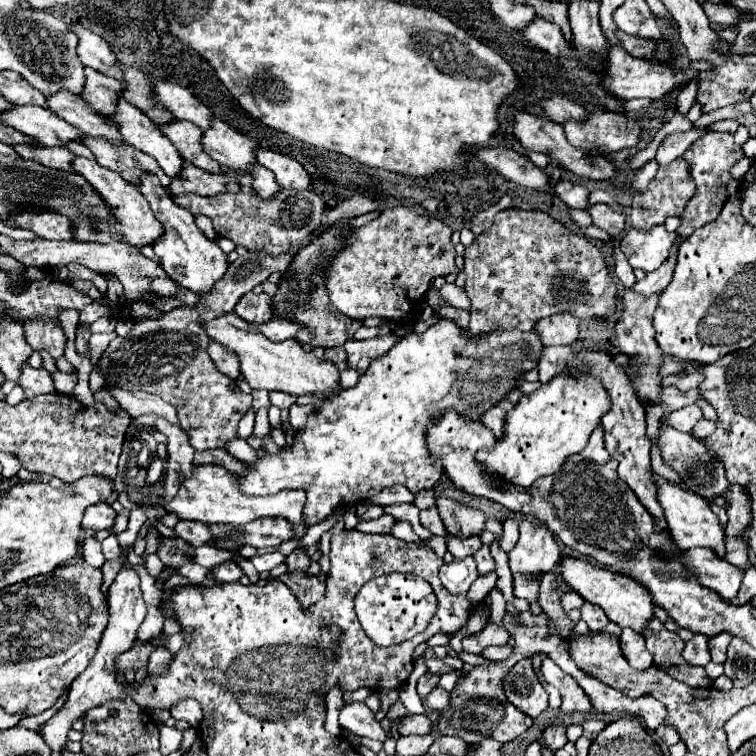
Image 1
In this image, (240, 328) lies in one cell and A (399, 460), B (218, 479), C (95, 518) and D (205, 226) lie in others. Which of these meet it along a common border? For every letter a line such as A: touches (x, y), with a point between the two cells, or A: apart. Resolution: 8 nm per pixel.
A: touches (333, 396)
B: apart
C: apart
D: apart

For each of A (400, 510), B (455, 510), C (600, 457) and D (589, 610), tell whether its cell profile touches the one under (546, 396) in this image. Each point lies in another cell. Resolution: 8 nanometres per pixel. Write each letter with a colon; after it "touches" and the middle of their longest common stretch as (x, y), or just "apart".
A: apart
B: apart
C: touches (589, 438)
D: apart

